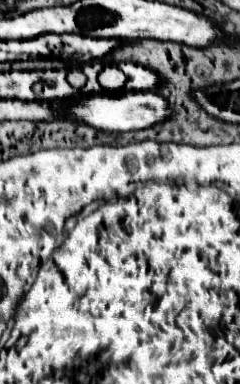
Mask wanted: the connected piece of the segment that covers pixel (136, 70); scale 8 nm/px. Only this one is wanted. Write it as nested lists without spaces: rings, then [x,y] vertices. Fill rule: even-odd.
[[[119,62],[119,70],[127,76],[125,90],[155,90],[159,86],[159,76],[145,66],[133,62]]]

